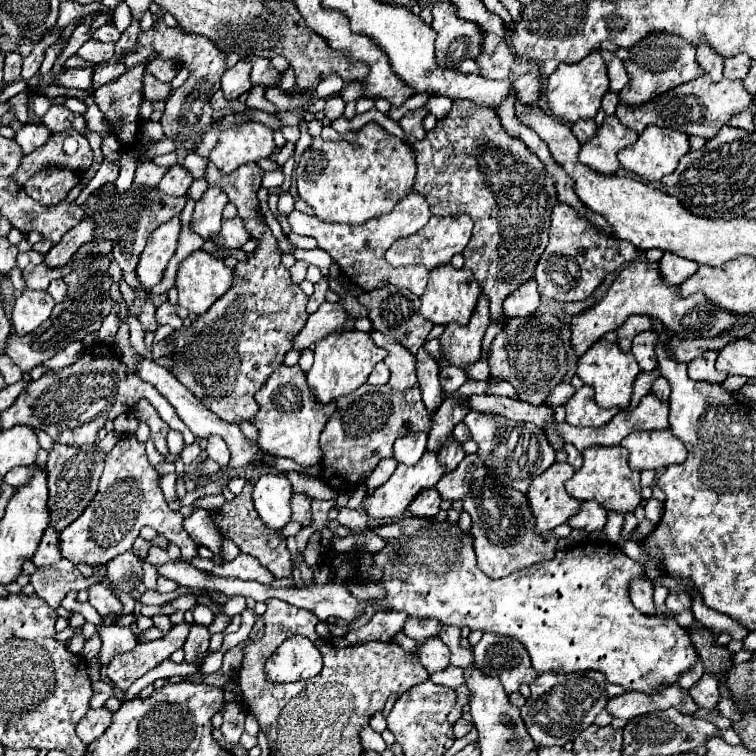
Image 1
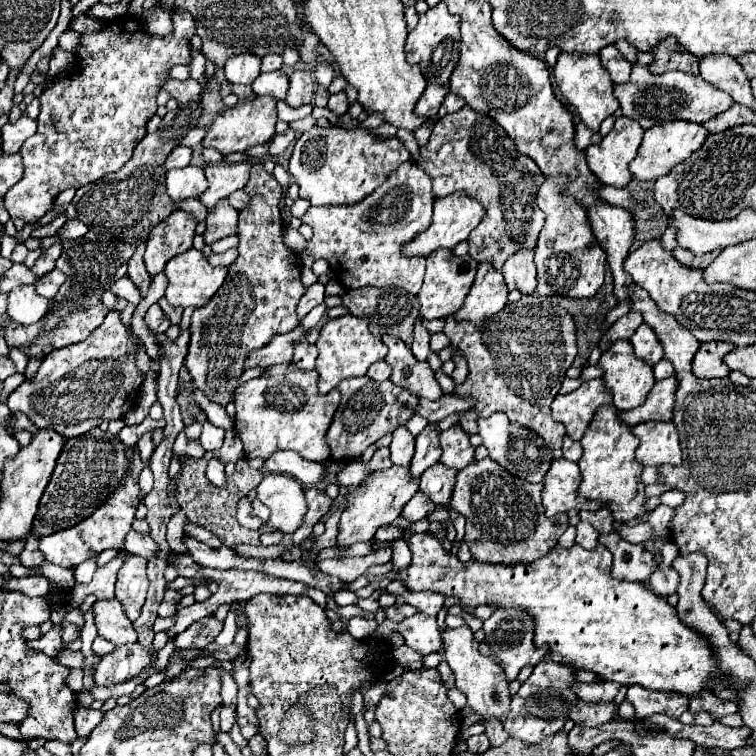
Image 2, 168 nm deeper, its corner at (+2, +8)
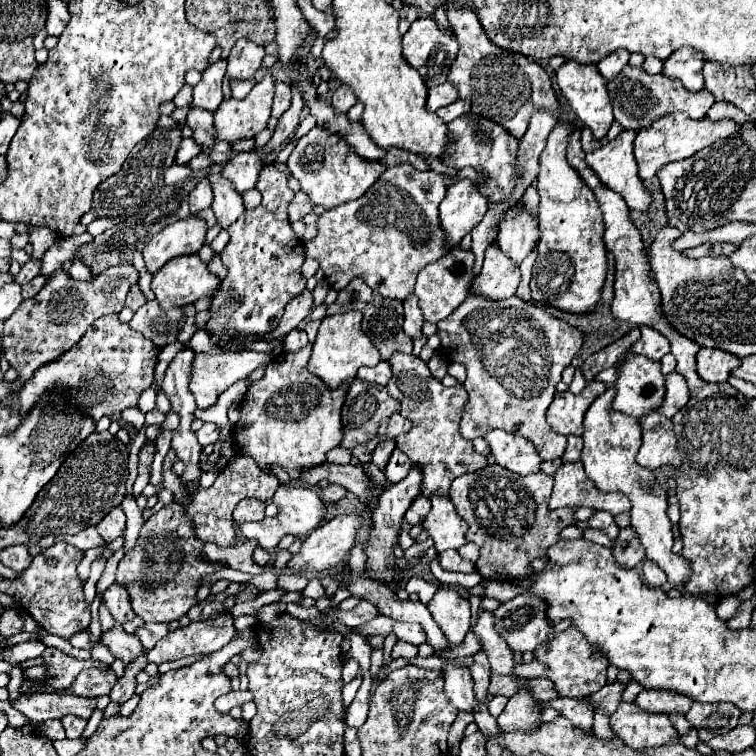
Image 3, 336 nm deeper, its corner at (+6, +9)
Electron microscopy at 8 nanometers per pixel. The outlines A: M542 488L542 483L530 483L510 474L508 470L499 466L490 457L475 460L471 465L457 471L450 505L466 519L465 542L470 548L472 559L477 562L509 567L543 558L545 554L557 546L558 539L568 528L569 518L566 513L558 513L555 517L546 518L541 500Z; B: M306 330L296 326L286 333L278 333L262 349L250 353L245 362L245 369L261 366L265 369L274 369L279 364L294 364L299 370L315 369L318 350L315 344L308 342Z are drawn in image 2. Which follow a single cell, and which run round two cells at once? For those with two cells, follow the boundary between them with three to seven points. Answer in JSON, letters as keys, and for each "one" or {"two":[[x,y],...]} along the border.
{"A":"one","B":{"two":[[304,339],[302,338],[293,347],[291,362]]}}

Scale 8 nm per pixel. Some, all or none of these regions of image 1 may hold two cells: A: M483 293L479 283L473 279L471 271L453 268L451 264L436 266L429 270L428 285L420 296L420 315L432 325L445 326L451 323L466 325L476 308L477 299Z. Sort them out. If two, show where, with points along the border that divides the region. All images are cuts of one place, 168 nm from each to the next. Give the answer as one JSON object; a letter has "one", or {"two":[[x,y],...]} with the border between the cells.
{"A":"one"}

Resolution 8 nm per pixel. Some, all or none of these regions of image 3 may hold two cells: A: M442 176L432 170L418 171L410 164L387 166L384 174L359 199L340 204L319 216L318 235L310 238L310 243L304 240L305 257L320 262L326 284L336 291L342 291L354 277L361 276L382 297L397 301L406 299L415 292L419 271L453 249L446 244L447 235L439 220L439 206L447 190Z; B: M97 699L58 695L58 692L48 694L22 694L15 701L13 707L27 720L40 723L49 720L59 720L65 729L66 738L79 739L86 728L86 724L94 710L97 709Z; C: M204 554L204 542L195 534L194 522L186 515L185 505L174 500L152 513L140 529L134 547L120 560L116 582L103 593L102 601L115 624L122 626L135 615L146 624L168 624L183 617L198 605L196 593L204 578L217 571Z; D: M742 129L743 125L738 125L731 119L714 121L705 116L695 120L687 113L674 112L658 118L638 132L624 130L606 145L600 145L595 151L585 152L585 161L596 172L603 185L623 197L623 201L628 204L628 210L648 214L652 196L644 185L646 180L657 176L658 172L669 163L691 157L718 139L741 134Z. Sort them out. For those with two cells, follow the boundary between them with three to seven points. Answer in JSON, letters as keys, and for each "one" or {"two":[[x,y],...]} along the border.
{"A":"one","B":{"two":[[59,720],[65,714],[74,714],[86,721]]},"C":{"two":[[114,582],[124,587],[129,597],[130,606],[135,614]]},"D":{"two":[[637,132],[632,143],[632,154],[638,169],[638,176],[643,182]]}}

